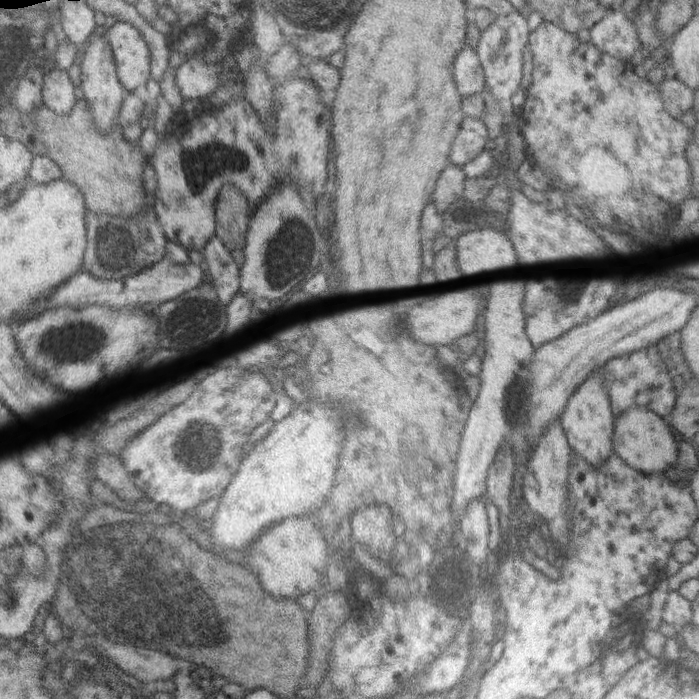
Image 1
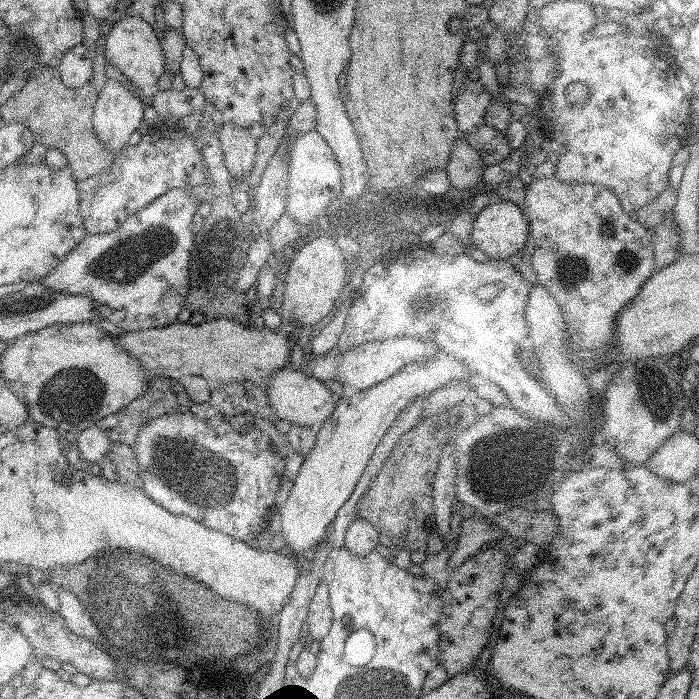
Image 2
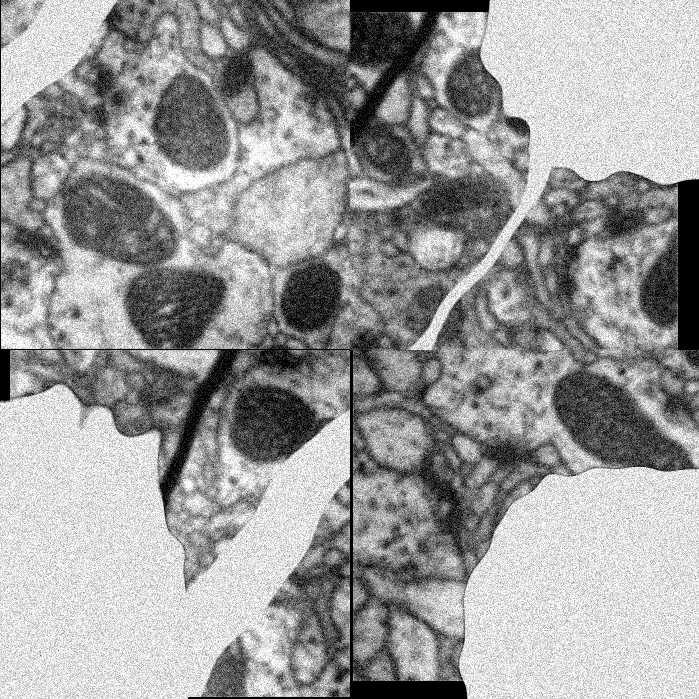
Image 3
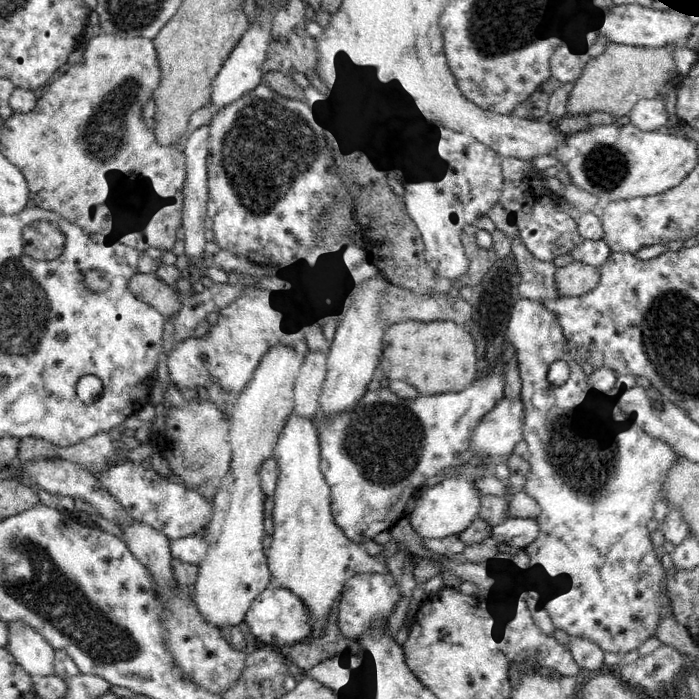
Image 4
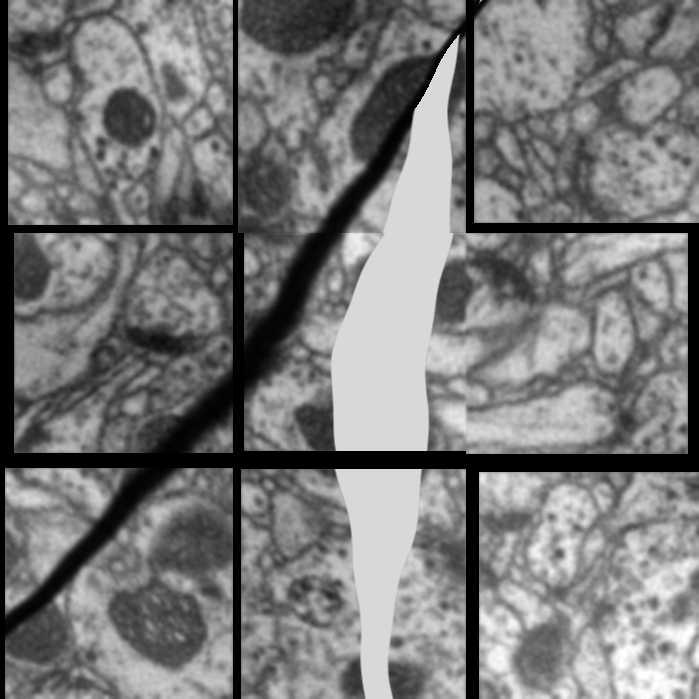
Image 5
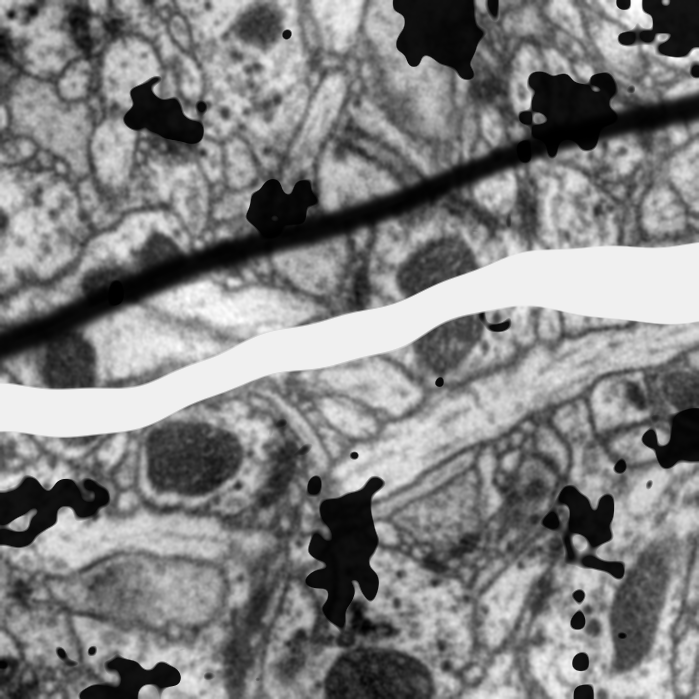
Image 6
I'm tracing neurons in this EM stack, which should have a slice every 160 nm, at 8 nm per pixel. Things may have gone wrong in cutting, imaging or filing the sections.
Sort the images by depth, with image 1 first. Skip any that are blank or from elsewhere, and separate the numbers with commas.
1, 2, 6, 4, 5, 3

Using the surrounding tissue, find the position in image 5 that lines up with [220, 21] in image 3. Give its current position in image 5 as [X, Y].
[141, 370]

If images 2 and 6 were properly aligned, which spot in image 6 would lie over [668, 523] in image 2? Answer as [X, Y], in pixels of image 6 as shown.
[655, 519]

